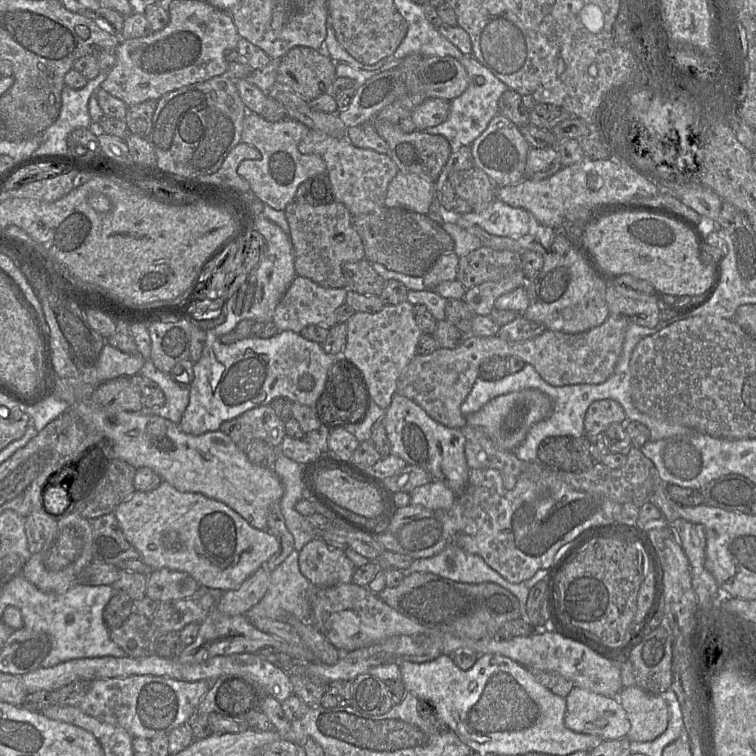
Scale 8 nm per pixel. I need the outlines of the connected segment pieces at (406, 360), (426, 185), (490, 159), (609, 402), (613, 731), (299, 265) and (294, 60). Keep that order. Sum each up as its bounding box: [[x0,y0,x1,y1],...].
[[341,301,422,410],[384,172,435,214],[470,115,530,186],[585,399,628,435],[565,687,630,740],[284,201,365,288],[276,46,337,101]]

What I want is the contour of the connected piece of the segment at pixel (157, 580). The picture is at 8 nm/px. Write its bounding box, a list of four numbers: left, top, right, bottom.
[146,568,201,602]

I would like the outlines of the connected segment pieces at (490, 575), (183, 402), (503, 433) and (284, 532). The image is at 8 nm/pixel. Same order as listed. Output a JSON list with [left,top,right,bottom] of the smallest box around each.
[[400,544,530,618],[136,359,189,424],[465,389,553,451],[261,503,294,573]]

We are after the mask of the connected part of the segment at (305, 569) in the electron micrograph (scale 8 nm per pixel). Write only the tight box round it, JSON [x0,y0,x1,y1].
[299,538,357,588]

